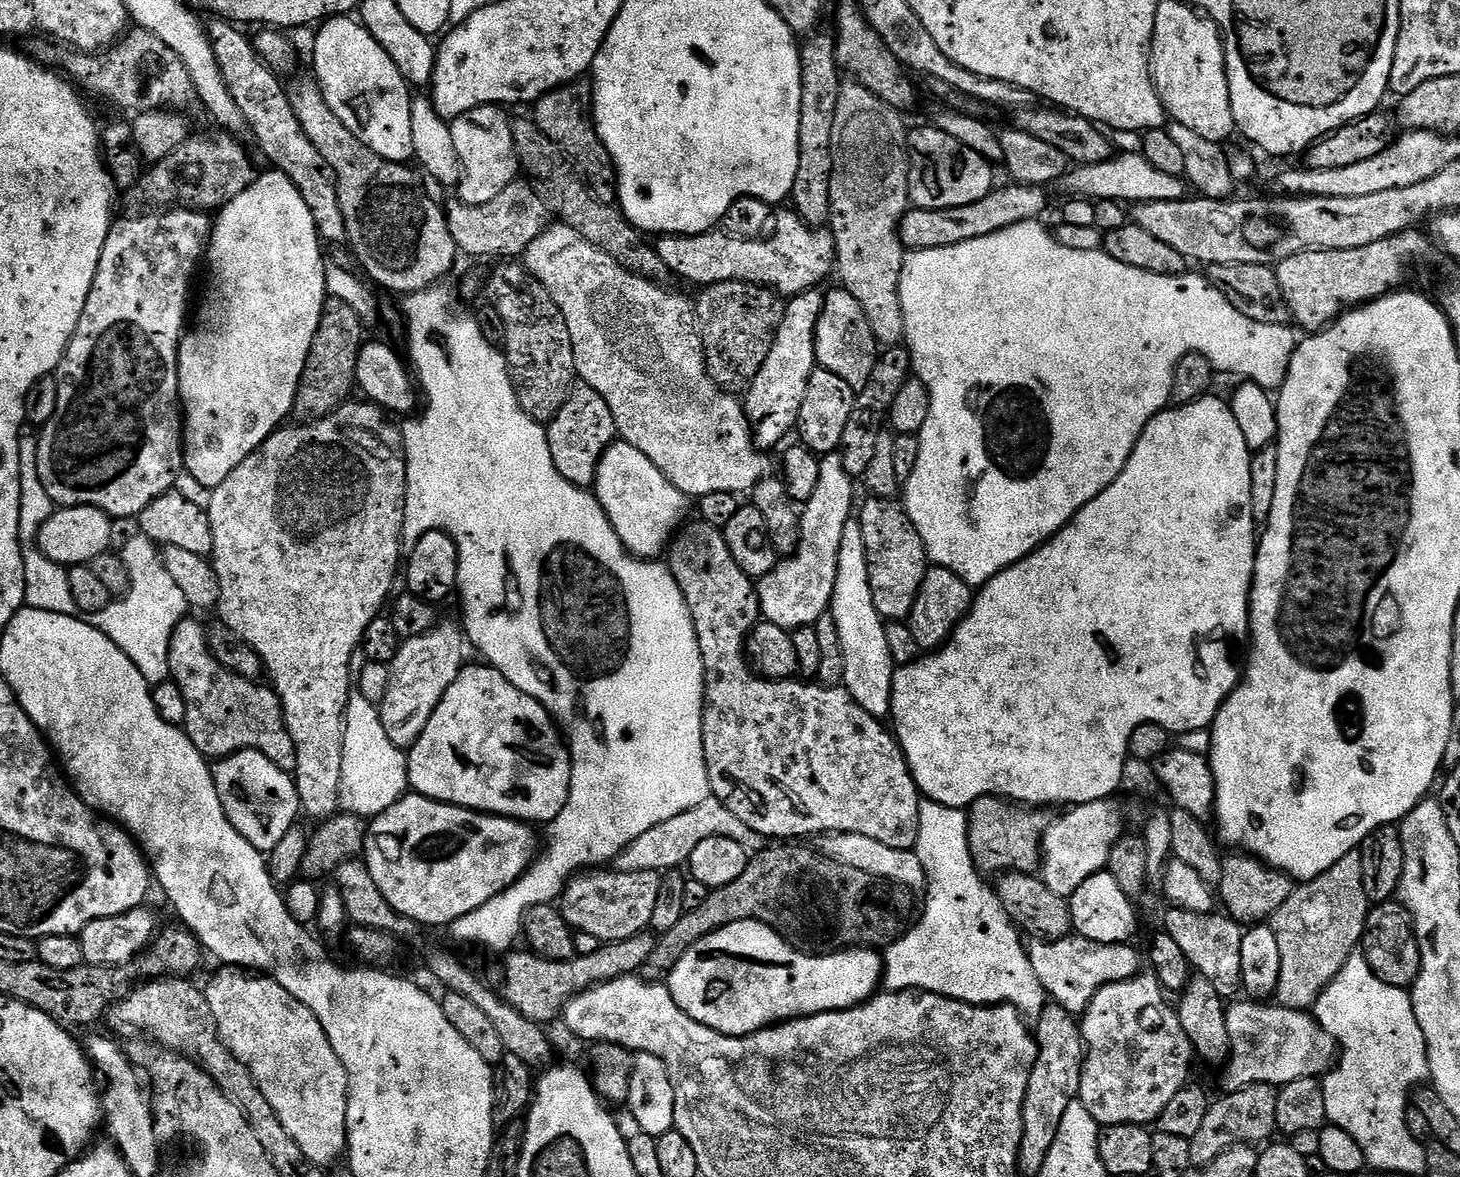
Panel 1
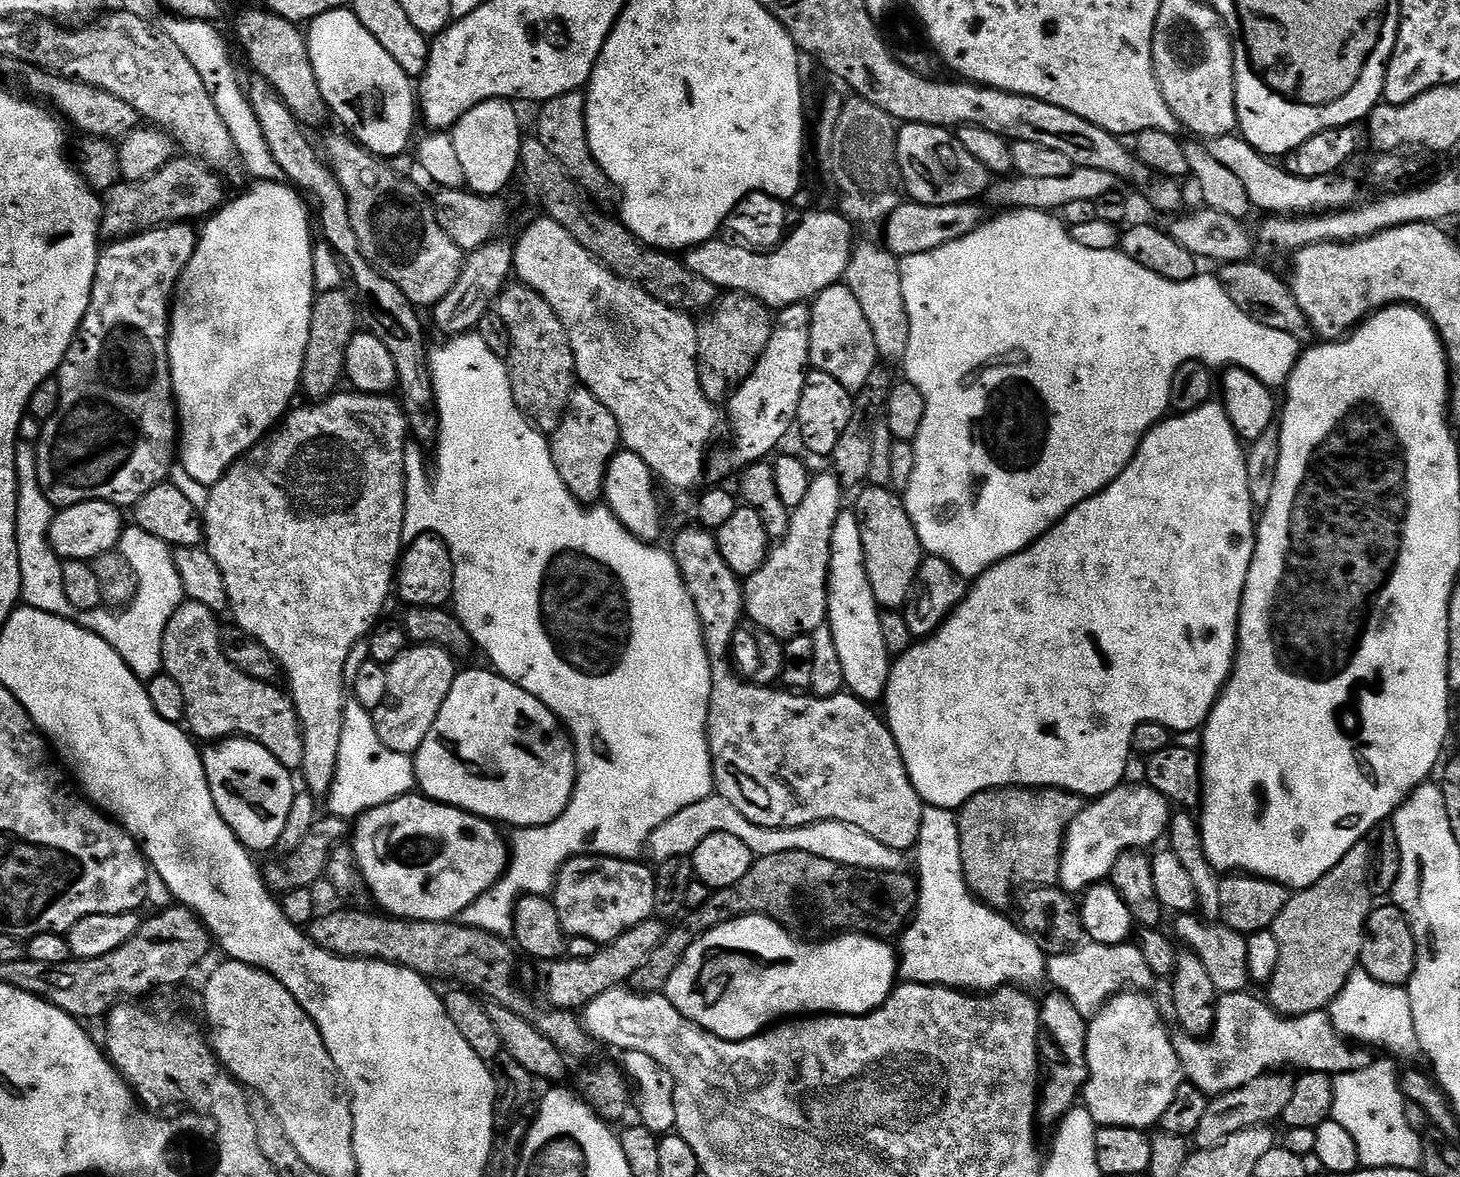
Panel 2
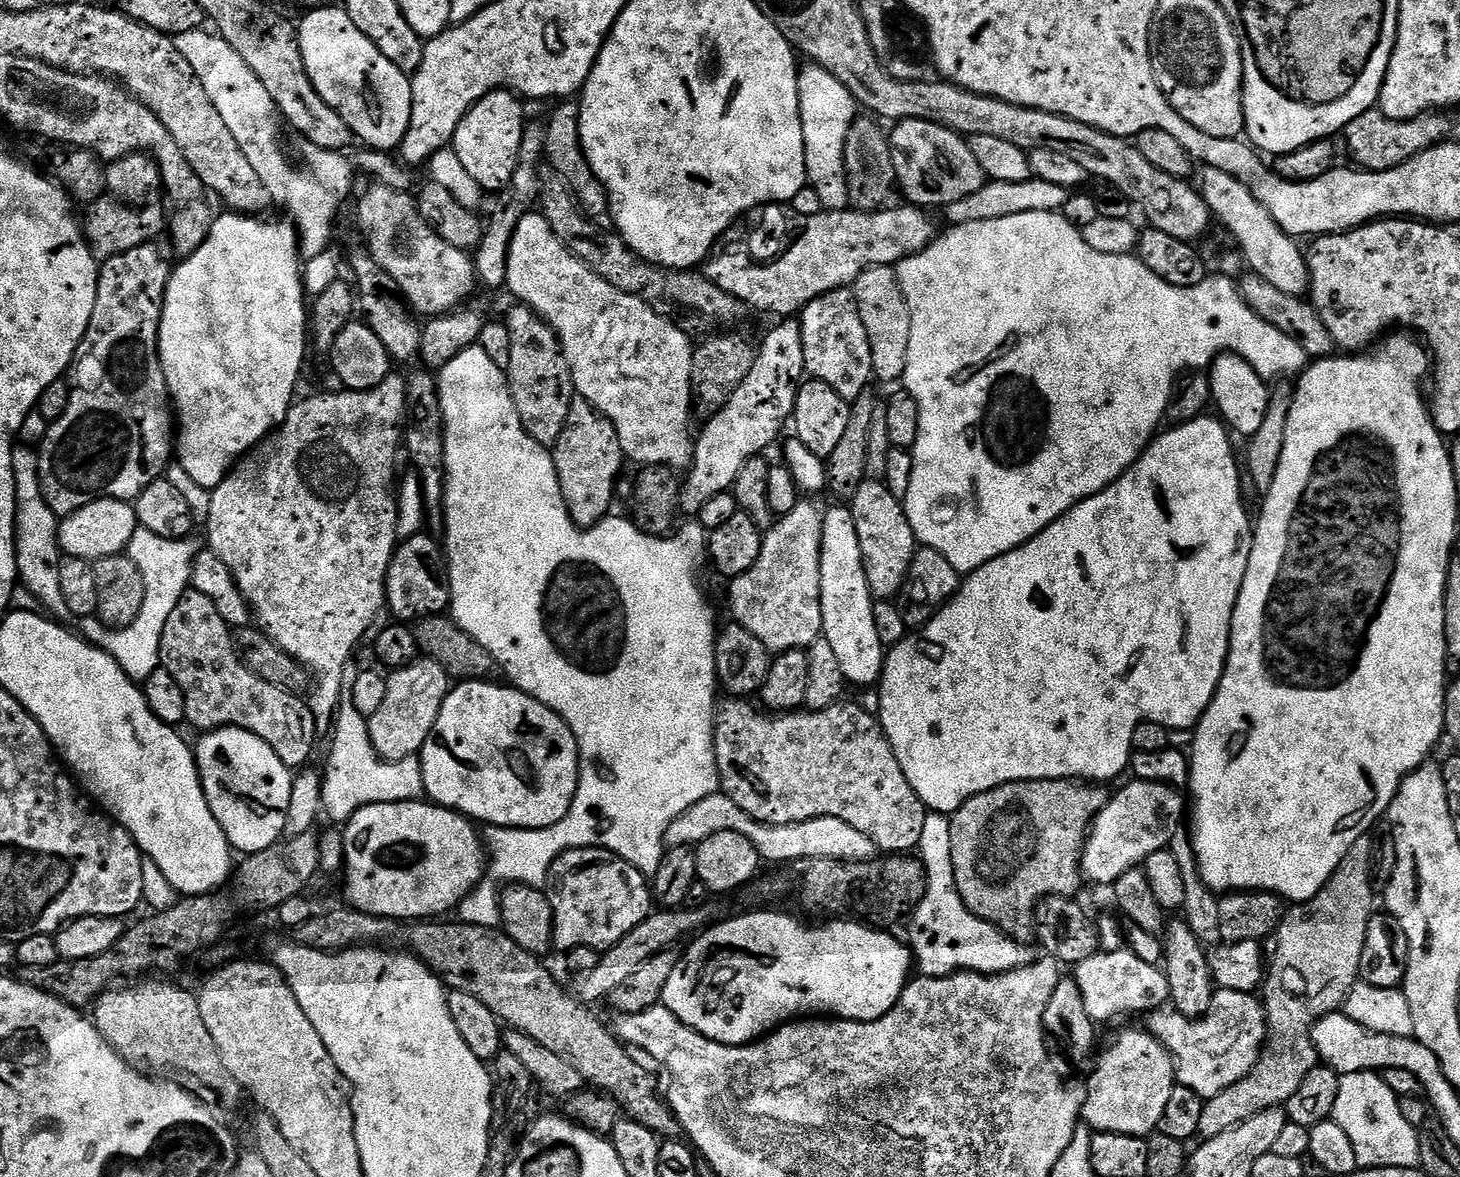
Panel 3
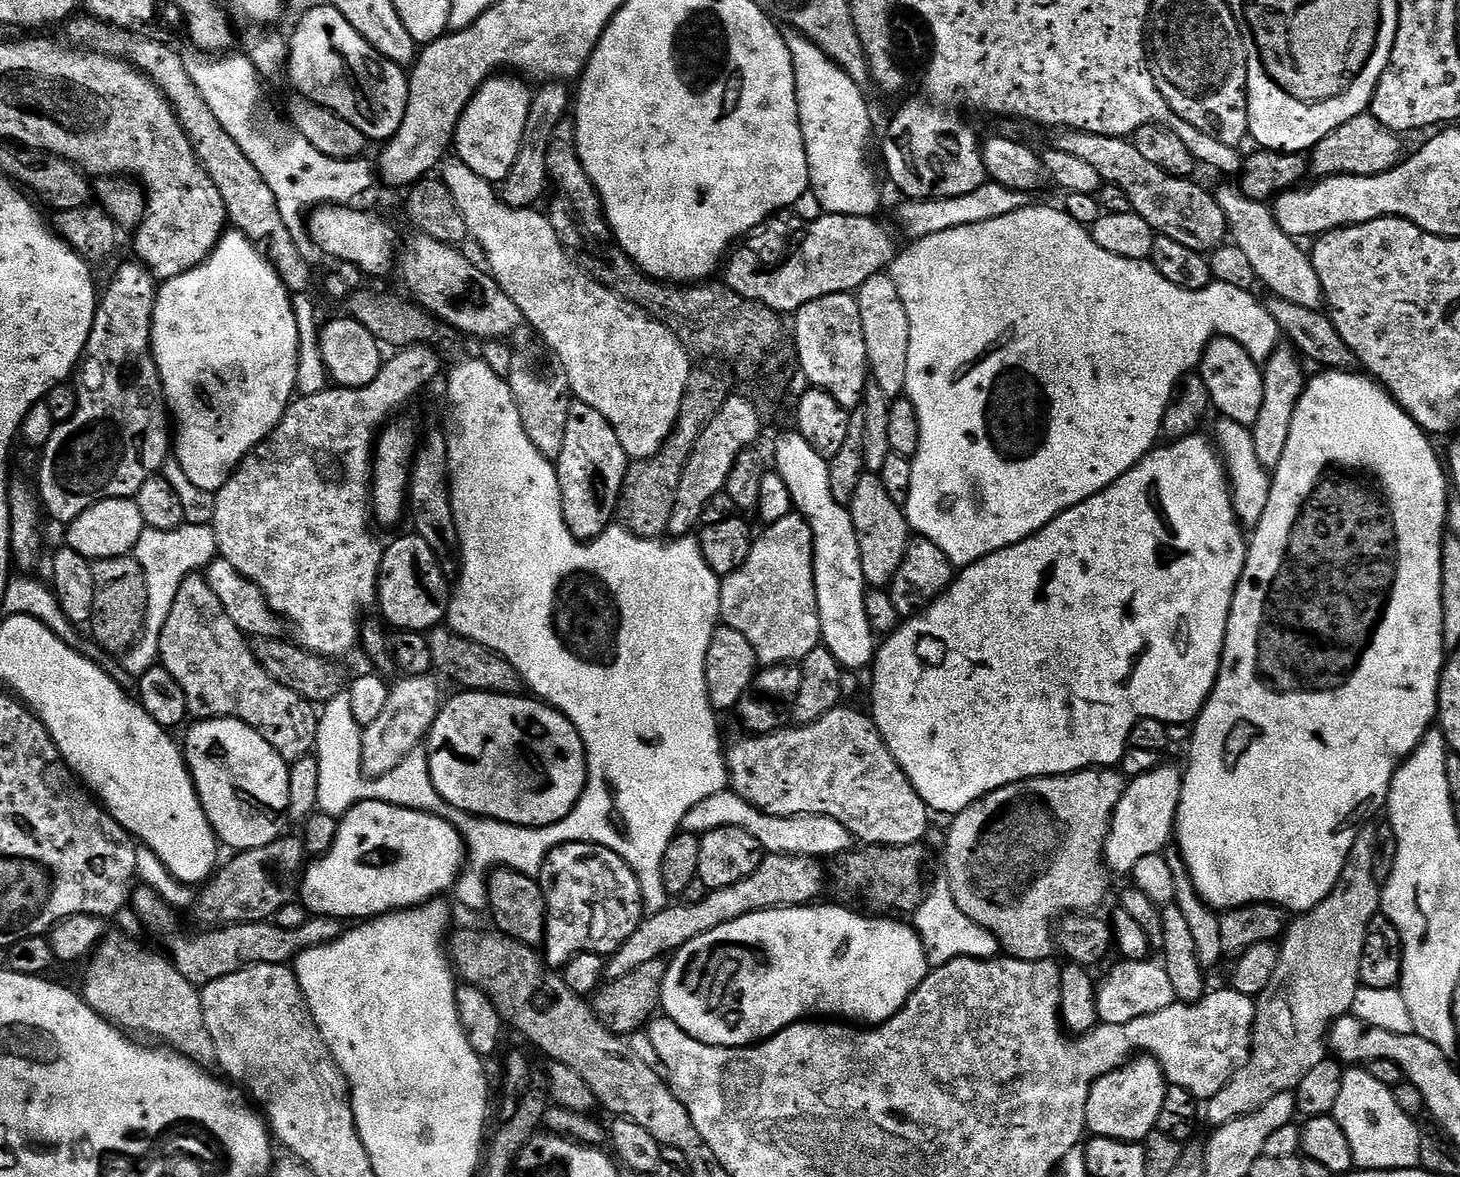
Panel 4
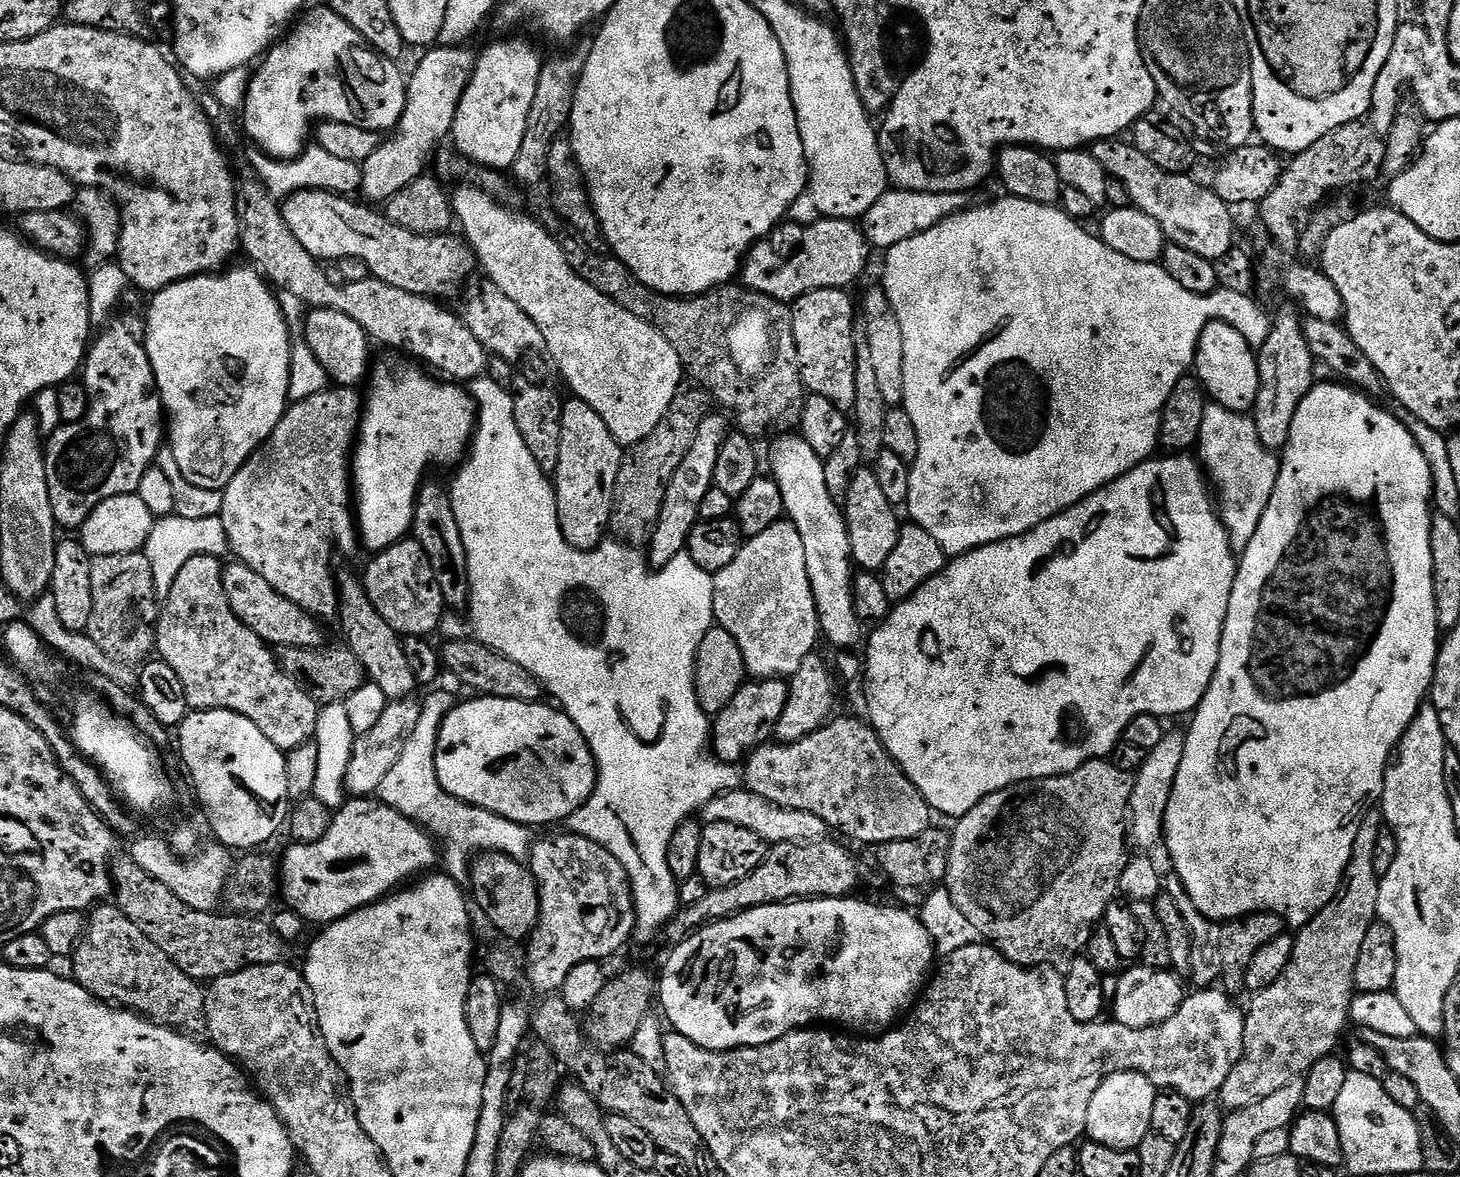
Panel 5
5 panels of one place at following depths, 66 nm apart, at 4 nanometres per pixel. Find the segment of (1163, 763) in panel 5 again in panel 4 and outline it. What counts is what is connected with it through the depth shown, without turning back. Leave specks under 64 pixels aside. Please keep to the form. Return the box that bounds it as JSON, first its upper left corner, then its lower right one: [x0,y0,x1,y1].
[1104,766,1184,873]

